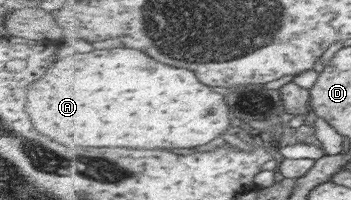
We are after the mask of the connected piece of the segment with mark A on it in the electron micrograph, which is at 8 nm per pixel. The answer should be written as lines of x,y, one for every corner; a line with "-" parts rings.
133,48
95,50
91,54
71,54
53,62
45,74
27,86
25,110
31,124
43,136
63,146
103,148
103,146
129,146
129,148
195,148
213,142
233,125
231,108
225,94
213,92
209,85
201,84
193,70
175,68
153,60
145,52

